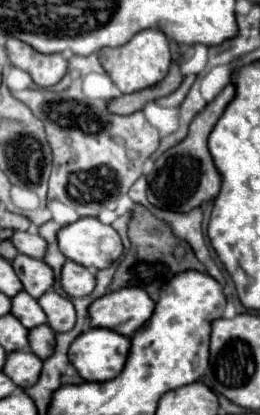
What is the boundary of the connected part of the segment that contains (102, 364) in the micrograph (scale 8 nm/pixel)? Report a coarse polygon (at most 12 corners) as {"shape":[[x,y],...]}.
{"shape":[[94,327],[70,345],[86,381],[124,369],[132,341]]}

